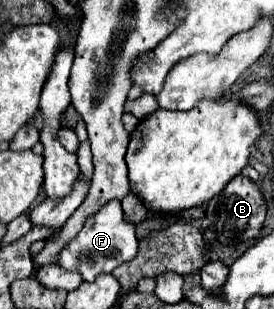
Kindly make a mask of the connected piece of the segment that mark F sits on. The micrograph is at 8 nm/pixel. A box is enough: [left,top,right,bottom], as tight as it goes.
[57,199,139,281]

